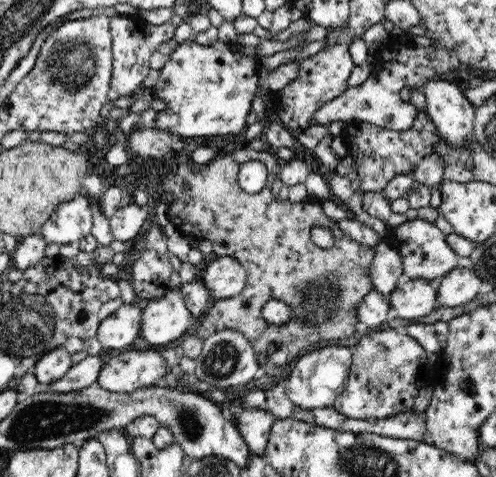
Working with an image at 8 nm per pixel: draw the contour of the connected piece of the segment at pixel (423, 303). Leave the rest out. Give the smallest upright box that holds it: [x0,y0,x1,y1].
[388,278,437,320]

